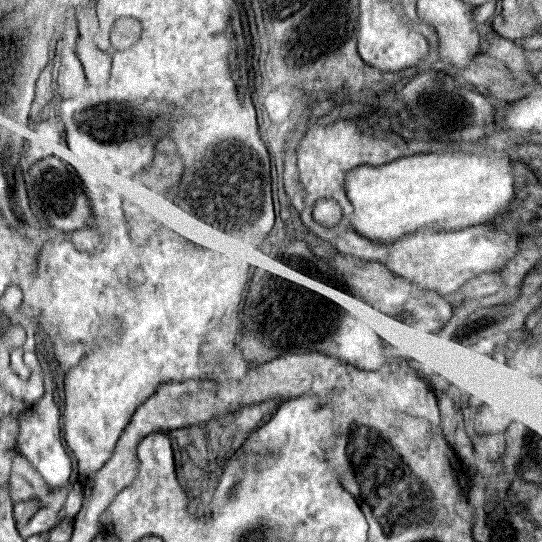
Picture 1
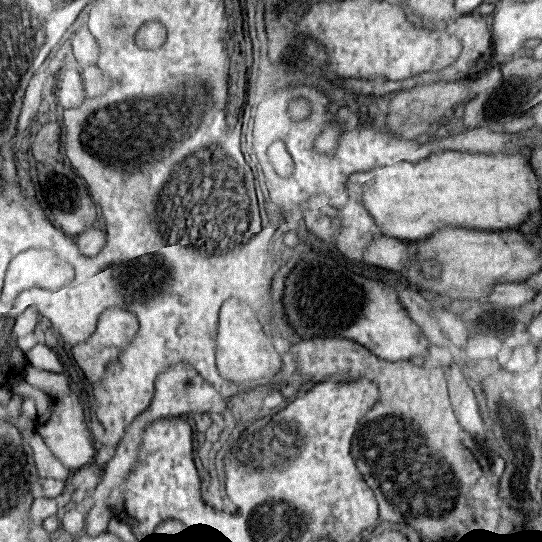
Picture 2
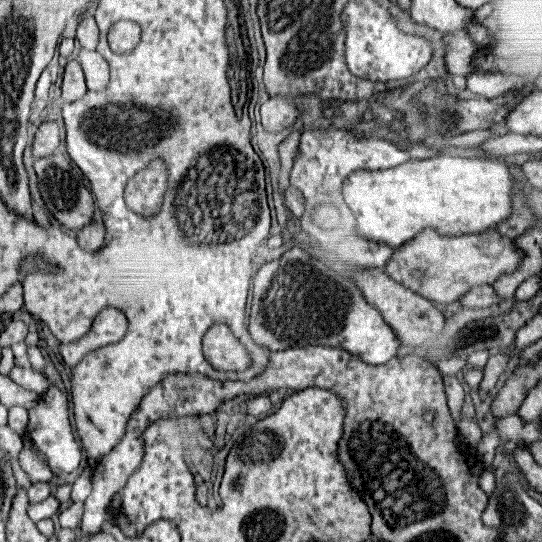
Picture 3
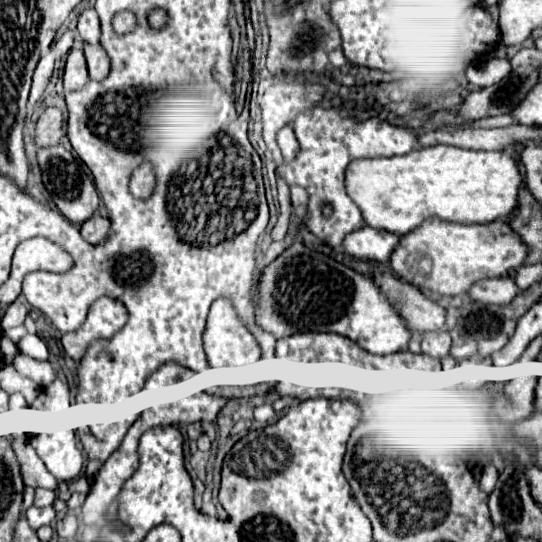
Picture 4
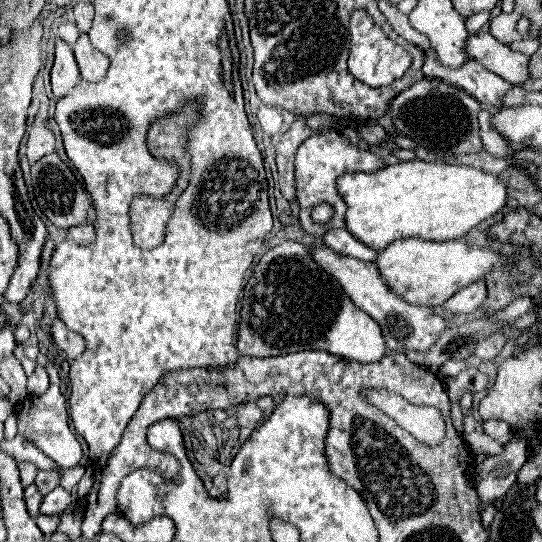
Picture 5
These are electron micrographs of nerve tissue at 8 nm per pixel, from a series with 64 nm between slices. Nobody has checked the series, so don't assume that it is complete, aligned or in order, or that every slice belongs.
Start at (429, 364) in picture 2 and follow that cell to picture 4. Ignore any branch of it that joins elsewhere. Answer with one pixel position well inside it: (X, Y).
(435, 345)

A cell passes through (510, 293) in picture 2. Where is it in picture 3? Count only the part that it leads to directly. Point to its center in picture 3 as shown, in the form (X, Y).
(483, 296)

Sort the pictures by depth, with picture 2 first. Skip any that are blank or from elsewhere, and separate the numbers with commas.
2, 4, 3, 1, 5

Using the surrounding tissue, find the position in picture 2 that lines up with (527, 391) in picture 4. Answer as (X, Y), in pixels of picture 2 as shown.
(535, 383)

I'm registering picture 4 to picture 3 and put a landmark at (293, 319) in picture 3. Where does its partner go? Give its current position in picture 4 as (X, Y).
(292, 309)

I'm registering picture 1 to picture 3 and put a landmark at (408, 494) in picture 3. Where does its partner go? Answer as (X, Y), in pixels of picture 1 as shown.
(402, 503)

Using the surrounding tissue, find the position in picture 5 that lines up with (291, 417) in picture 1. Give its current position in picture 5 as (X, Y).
(295, 411)

